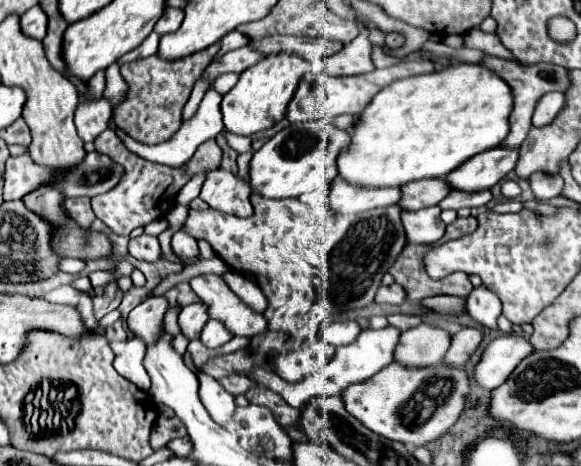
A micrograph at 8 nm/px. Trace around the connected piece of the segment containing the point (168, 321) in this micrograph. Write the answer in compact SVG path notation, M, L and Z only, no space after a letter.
M169 307L169 311L165 313L165 331L171 337L177 337L181 333L181 329L177 325L177 315L179 315L179 309L177 307Z

